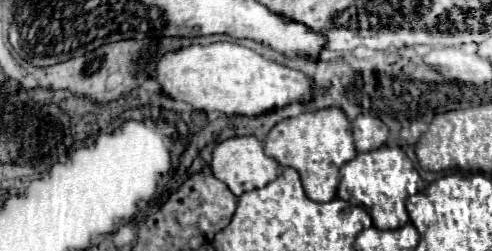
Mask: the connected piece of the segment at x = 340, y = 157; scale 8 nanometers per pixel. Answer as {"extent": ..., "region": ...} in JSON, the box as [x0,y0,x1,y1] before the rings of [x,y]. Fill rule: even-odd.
{"extent":[264,108,356,202],"region":[[[322,108],[316,112],[302,112],[300,116],[278,122],[264,140],[264,152],[282,166],[294,168],[304,184],[308,198],[314,202],[330,202],[336,198],[340,182],[340,166],[356,156],[352,124],[340,108]]]}

